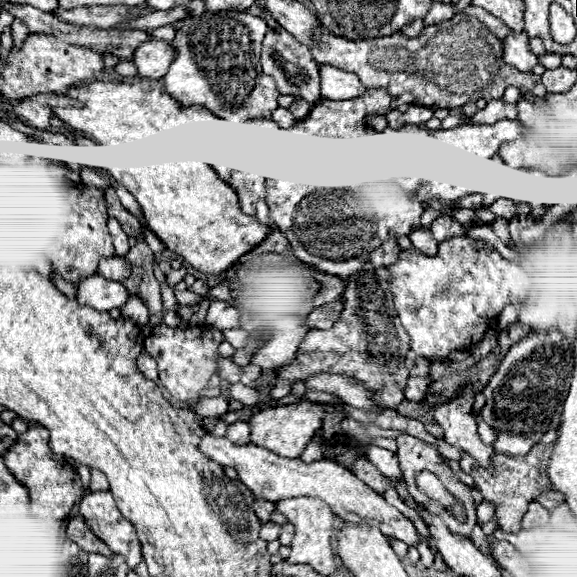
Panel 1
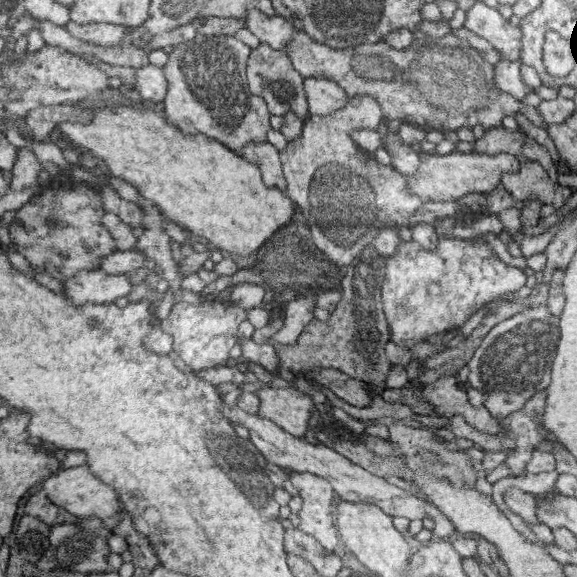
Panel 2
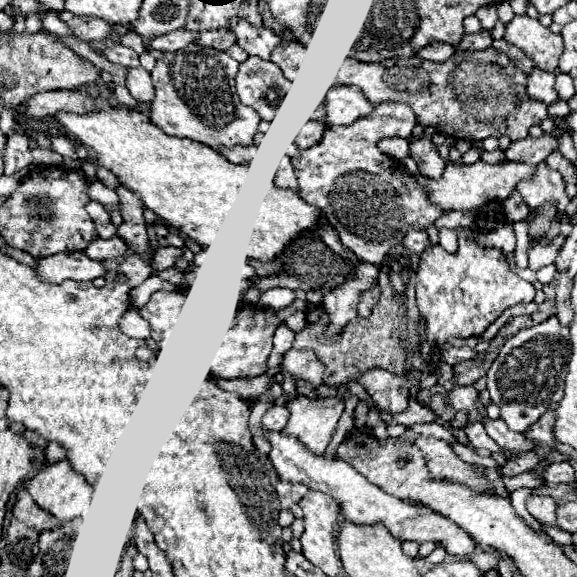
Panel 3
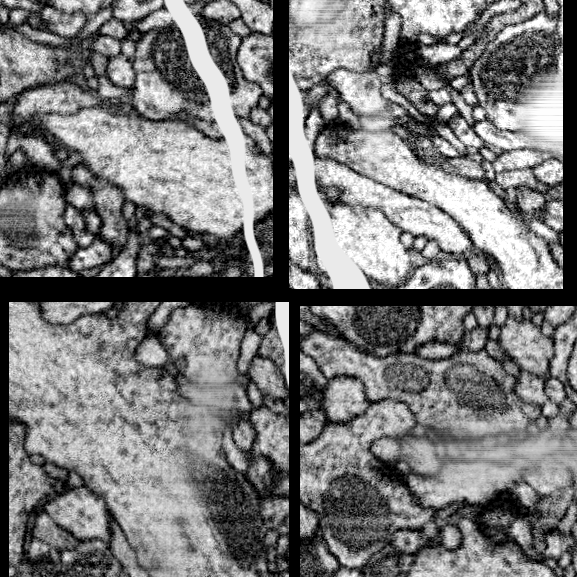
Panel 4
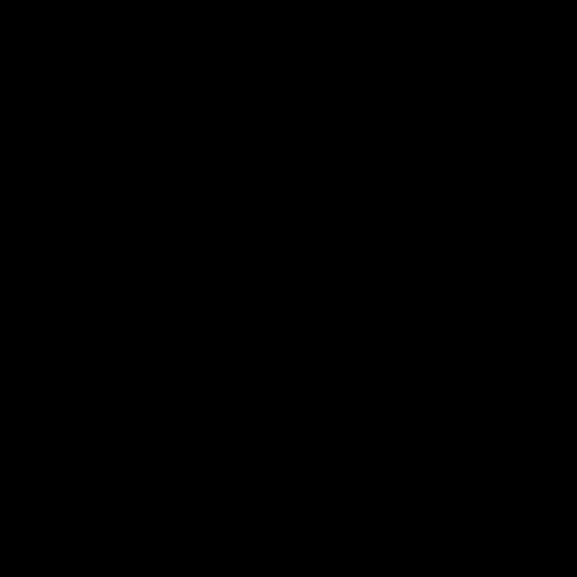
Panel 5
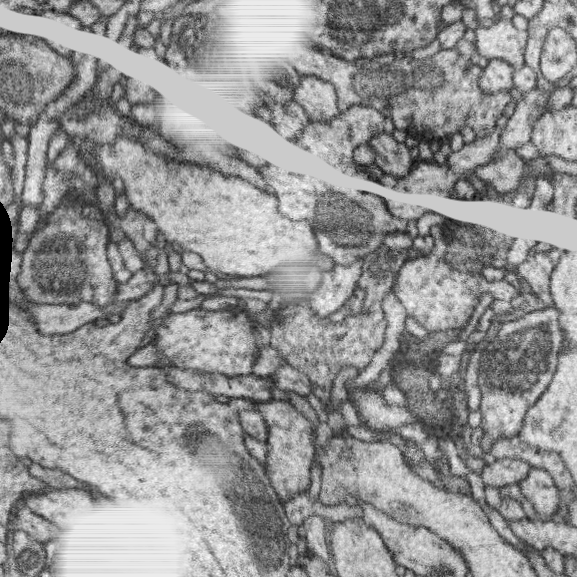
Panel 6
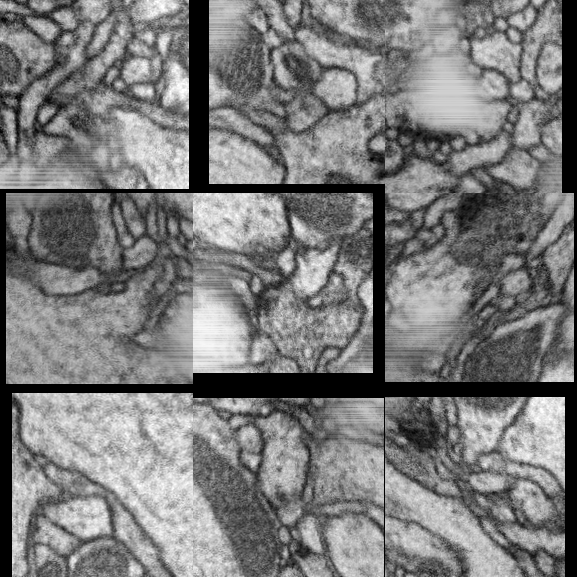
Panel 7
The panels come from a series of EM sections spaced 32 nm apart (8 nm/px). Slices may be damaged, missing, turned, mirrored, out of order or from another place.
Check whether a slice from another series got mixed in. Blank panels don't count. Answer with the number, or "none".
none

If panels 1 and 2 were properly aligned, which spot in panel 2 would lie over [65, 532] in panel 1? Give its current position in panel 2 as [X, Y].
[24, 507]

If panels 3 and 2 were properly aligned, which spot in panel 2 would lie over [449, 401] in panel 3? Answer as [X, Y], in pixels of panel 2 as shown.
[424, 396]

